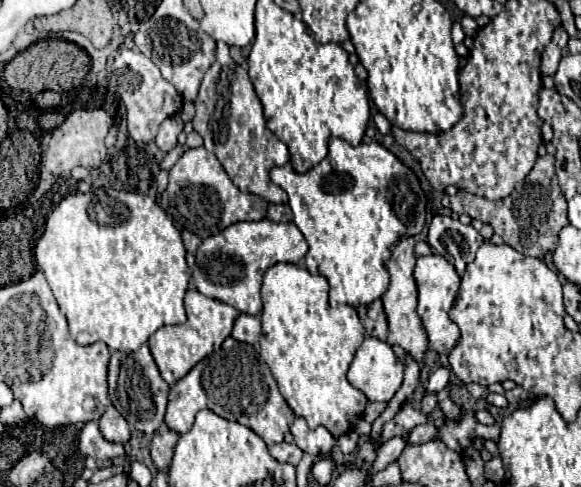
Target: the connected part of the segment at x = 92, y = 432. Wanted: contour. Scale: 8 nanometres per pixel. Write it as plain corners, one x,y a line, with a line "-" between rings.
87,422
79,432
79,452
85,456
93,456
99,460
111,460
115,456
123,456
123,444
109,442
101,436
97,422

